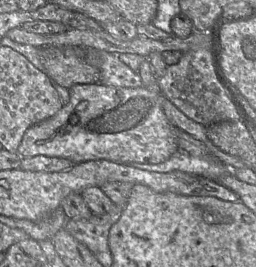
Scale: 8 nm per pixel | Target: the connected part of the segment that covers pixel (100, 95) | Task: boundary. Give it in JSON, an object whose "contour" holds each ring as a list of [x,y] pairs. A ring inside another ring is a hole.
{"contour":[[[102,83],[76,84],[68,90],[70,100],[67,104],[55,115],[26,130],[17,151],[22,158],[45,155],[66,158],[74,164],[99,159],[123,164],[155,164],[167,160],[179,150],[176,138],[178,128],[175,128],[166,117],[159,90],[150,90],[143,86],[113,87]]]}

